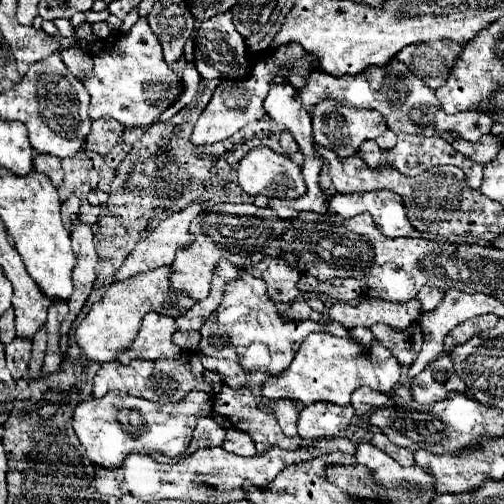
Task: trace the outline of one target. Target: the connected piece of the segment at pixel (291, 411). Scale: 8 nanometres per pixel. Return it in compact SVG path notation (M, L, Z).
M279 399L273 403L273 413L279 419L279 427L287 437L297 435L297 417L299 409L297 403L291 399Z

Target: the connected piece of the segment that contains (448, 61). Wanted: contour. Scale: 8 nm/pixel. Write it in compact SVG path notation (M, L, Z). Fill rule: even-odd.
M439 39L429 43L407 45L405 49L401 49L401 53L397 53L395 59L407 63L411 73L417 73L417 77L425 79L425 83L431 89L437 89L449 75L459 51L461 51L459 43Z

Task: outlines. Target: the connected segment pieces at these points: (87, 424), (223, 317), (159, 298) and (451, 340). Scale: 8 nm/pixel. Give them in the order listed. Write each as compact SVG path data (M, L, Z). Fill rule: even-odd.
M109 391L101 399L91 397L75 407L73 429L91 463L117 469L131 453L163 453L167 457L183 455L197 425L197 417L209 415L213 411L211 407L213 399L201 391L187 393L179 403L153 403L123 391Z
M239 269L239 277L225 283L225 295L221 307L207 317L203 327L199 329L199 353L219 357L219 359L233 359L237 363L243 361L245 351L249 349L249 371L267 371L273 375L283 373L291 361L295 351L299 349L301 341L313 333L325 331L335 333L339 337L347 337L347 329L337 323L315 323L315 321L287 321L277 313L277 307L267 297L265 281L249 275L245 269ZM253 345L259 345L255 353Z
M161 267L155 271L133 275L125 281L107 287L101 301L97 301L91 307L91 311L75 331L77 345L89 361L115 361L115 355L133 343L133 337L137 335L137 329L145 313L157 311L169 317L179 317L195 303L195 299L185 297L183 293L173 293L173 289L169 289L169 273L169 267Z
M489 313L489 315L473 317L473 319L469 319L469 321L457 325L457 327L451 329L449 335L445 337L445 349L453 349L455 345L465 343L465 341L469 341L469 339L475 337L475 335L493 329L493 327L497 325L497 321L499 321L499 317L493 315L493 313Z

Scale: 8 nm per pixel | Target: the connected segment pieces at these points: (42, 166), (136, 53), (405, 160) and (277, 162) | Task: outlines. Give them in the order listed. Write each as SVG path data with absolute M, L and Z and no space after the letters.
M35 153L33 165L37 171L45 171L49 173L49 179L53 181L55 187L59 187L59 183L63 181L63 169L61 169L61 159L55 155L47 155L47 153Z
M139 17L139 21L127 33L109 35L99 43L101 49L93 55L93 69L81 77L91 95L89 117L113 117L123 127L145 127L155 123L159 115L177 99L181 81L165 65L161 43L157 43L147 19Z
M399 133L397 135L397 145L393 149L381 149L375 141L365 141L359 149L357 149L357 157L361 157L371 169L381 169L383 165L395 167L399 173L407 175L407 177L417 177L423 171L429 171L433 167L439 165L455 165L461 167L467 175L469 187L479 189L481 185L481 177L483 177L483 167L477 165L475 161L469 161L467 157L463 157L461 153L457 153L447 141L443 141L441 137L425 137L425 135L409 135L409 133Z
M255 147L251 149L237 167L239 185L247 195L265 195L265 197L277 197L277 199L297 199L305 193L305 181L301 169L287 159L285 155L277 155L275 151L267 147Z

